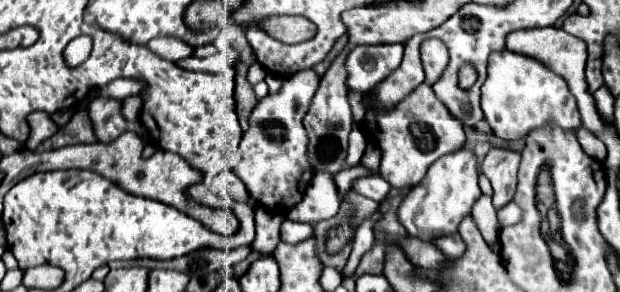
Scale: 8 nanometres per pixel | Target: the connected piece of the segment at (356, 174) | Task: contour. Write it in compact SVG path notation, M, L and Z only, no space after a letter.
M357 164L357 166L351 166L351 168L345 168L341 172L337 172L333 176L335 180L335 186L337 186L337 192L339 192L339 198L343 200L347 196L347 192L353 190L353 182L357 178L363 178L363 176L371 176L371 172L363 166L363 164Z

